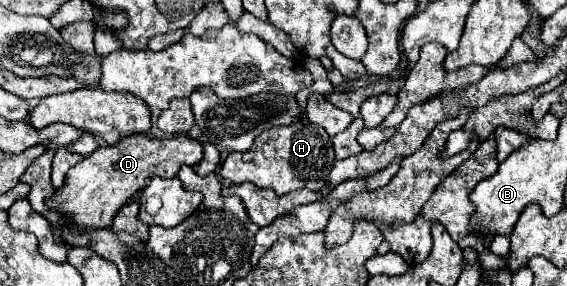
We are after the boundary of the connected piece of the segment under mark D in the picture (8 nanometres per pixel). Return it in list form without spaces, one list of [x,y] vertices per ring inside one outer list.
[[[130,134],[114,146],[96,148],[88,158],[70,168],[66,184],[48,200],[48,206],[68,214],[76,228],[108,228],[116,212],[146,186],[148,178],[172,178],[186,166],[196,166],[204,156],[202,144],[188,134],[172,134],[170,138],[154,138],[150,134]]]

